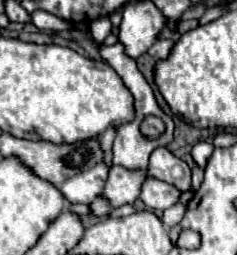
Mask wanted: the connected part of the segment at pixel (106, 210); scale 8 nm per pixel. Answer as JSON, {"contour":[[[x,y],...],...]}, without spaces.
{"contour":[[[102,194],[96,196],[92,202],[90,202],[90,214],[92,216],[106,216],[106,218],[114,218],[114,216],[128,216],[130,212],[134,212],[132,206],[120,206],[120,208],[112,208],[108,198],[104,198]]]}

